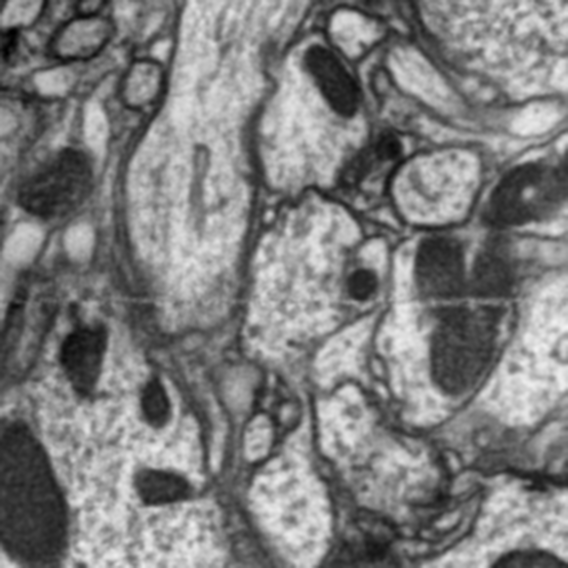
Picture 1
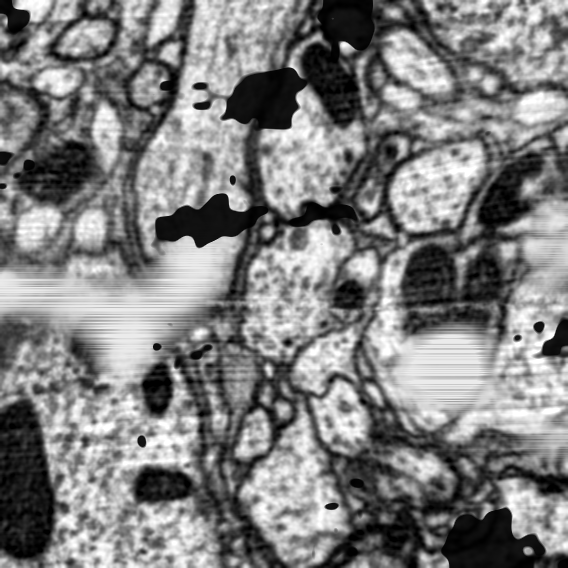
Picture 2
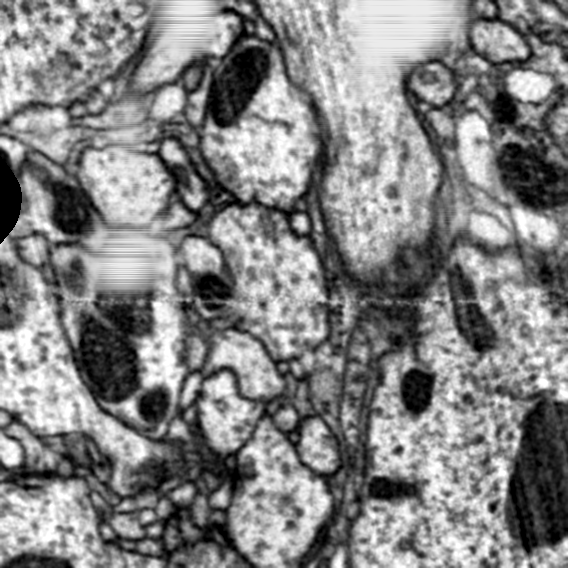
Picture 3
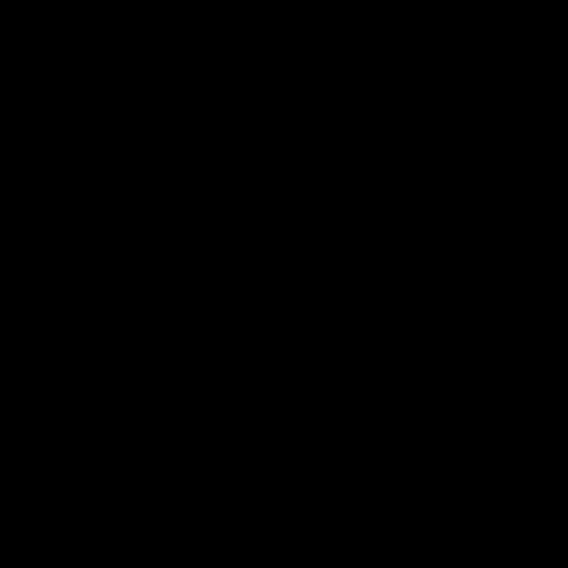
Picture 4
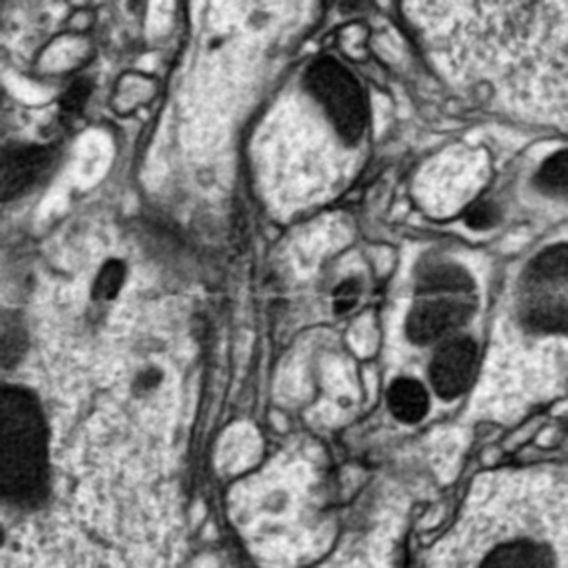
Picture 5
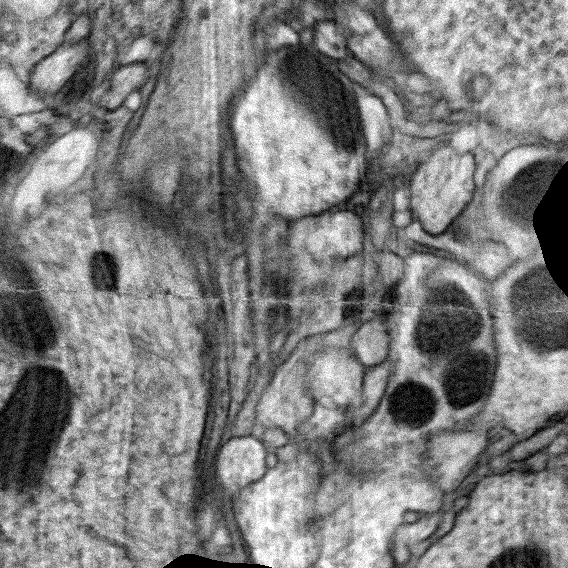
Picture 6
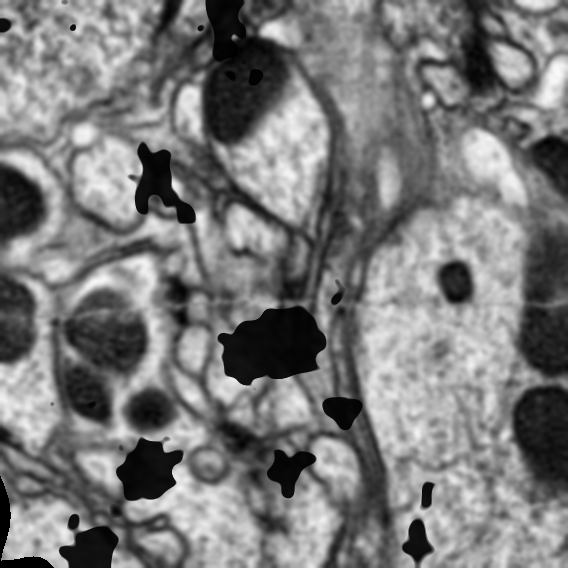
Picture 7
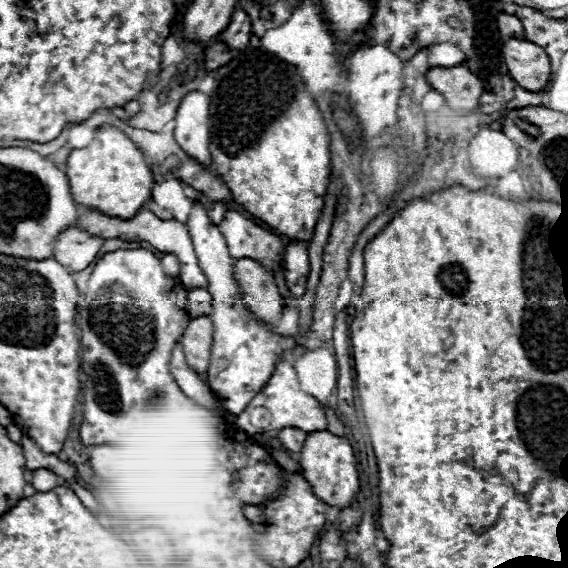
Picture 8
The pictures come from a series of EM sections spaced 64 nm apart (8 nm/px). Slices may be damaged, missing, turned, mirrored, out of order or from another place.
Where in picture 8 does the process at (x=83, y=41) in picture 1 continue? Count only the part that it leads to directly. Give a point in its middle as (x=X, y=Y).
(x=529, y=66)

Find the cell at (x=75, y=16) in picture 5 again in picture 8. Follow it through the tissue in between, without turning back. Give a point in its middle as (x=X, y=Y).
(x=509, y=26)

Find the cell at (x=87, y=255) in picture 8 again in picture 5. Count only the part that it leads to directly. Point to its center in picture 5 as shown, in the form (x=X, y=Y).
(x=517, y=239)

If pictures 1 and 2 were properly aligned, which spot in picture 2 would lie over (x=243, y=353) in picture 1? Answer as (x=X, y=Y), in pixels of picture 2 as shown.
(x=244, y=349)

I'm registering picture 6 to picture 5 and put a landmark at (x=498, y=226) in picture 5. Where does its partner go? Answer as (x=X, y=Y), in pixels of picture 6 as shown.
(x=480, y=245)

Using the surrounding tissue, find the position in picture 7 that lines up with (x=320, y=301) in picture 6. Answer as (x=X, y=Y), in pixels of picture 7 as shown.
(x=254, y=301)

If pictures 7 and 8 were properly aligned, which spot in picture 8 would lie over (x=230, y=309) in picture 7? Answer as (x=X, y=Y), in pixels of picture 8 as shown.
(x=232, y=308)

